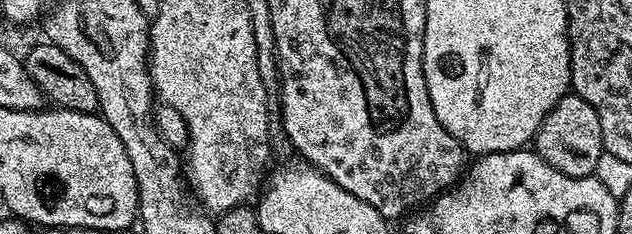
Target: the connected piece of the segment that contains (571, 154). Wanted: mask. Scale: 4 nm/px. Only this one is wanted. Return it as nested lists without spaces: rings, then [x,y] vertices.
[[[569,94],[562,97],[554,106],[554,110],[542,122],[536,131],[534,141],[536,155],[542,157],[554,170],[567,176],[591,176],[600,164],[600,156],[605,155],[602,142],[602,122],[598,122],[598,114],[594,114],[594,106],[581,96]]]

